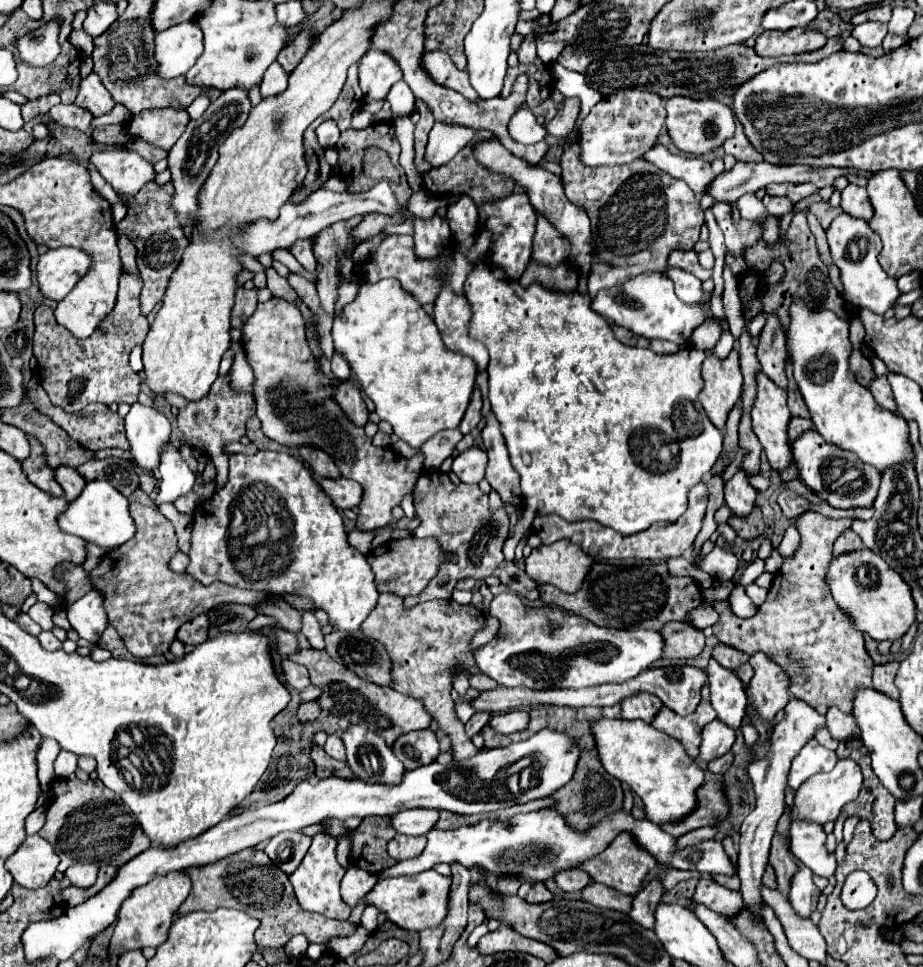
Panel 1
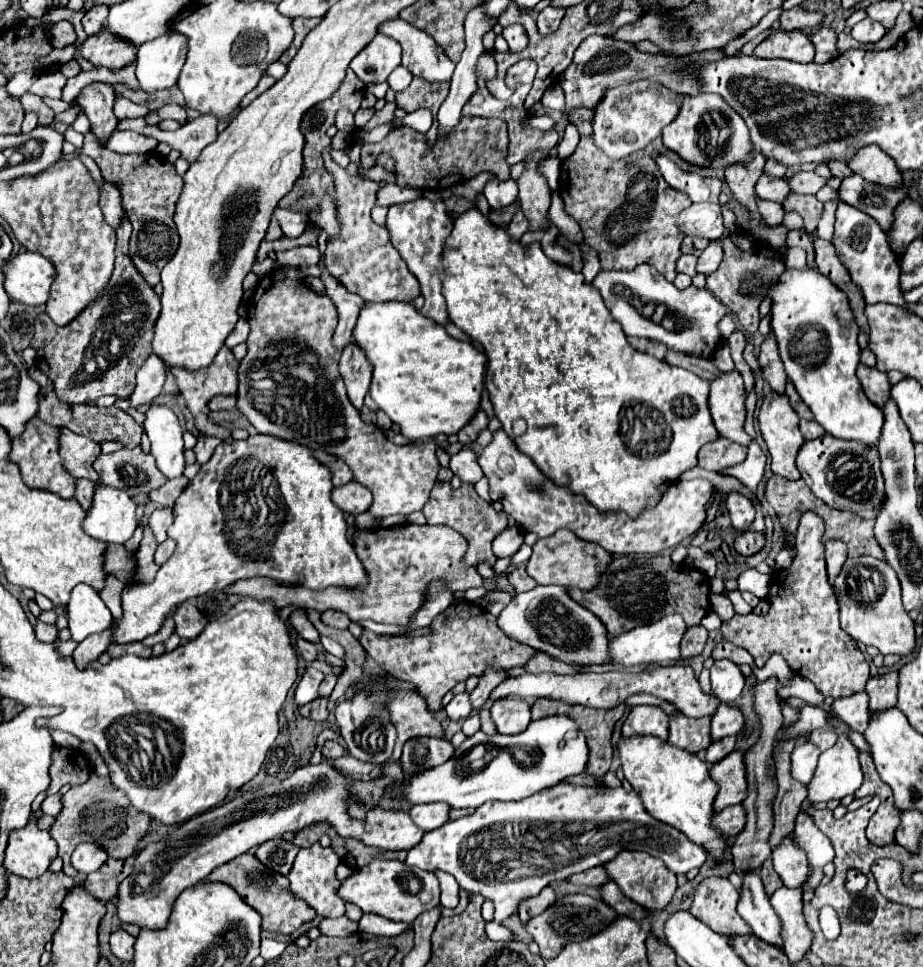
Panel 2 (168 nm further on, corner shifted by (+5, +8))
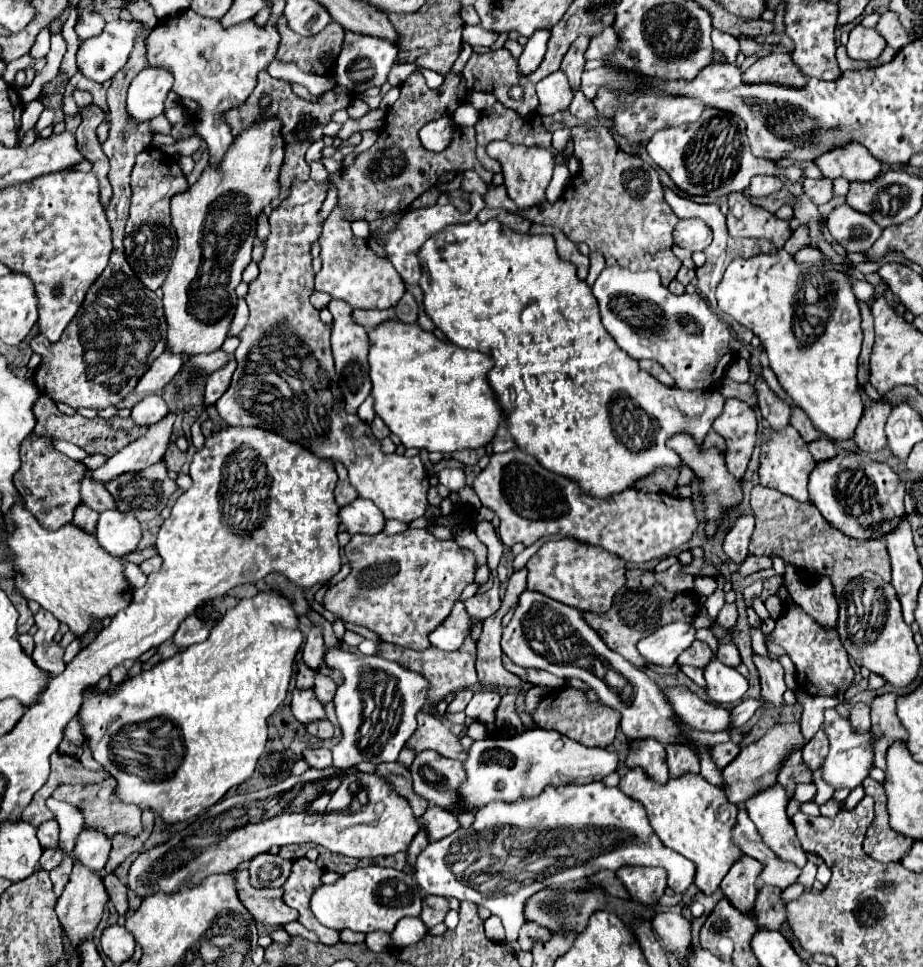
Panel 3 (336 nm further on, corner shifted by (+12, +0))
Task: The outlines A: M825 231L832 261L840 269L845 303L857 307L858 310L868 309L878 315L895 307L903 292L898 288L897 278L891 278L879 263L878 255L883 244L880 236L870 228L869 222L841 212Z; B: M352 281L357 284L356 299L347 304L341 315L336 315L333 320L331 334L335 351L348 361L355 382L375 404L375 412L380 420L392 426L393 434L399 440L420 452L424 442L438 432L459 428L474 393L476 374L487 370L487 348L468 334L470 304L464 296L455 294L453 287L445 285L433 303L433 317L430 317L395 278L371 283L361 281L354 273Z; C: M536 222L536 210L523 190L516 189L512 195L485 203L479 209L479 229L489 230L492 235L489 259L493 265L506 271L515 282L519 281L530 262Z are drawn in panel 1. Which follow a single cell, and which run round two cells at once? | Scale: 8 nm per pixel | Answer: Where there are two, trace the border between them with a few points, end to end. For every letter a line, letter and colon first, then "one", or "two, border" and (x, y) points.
A: one
B: two, border (433, 317), (432, 321), (443, 343), (448, 348), (470, 357), (479, 371)
C: one

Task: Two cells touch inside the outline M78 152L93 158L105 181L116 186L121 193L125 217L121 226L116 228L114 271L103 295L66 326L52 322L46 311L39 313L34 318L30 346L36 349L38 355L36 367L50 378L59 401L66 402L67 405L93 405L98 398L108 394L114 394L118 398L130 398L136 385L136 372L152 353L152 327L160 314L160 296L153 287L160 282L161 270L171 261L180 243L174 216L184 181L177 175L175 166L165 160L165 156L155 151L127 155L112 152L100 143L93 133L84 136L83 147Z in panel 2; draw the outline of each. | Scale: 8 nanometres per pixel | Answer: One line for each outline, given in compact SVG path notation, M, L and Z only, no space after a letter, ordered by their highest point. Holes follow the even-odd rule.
M93 133L84 136L83 147L78 152L93 158L105 181L116 186L121 193L125 216L132 224L128 254L144 282L151 287L157 286L161 270L171 261L180 243L174 216L184 181L165 156L155 151L127 155L112 152Z
M126 216L116 228L115 266L103 295L87 306L78 318L59 326L46 311L34 318L30 346L36 349L37 363L52 382L59 401L67 405L96 403L98 398L115 395L130 398L136 372L152 353L152 327L160 314L160 296L140 277L128 254L132 224Z

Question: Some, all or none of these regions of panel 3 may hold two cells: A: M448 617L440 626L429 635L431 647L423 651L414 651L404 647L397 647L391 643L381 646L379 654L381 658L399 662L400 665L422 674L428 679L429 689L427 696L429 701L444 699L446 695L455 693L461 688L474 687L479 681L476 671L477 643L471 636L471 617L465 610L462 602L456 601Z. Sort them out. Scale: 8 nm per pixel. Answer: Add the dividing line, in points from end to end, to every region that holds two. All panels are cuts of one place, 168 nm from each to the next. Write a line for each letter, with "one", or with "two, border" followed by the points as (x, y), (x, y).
A: two, border (470, 635), (454, 650), (442, 650), (435, 646), (431, 647)

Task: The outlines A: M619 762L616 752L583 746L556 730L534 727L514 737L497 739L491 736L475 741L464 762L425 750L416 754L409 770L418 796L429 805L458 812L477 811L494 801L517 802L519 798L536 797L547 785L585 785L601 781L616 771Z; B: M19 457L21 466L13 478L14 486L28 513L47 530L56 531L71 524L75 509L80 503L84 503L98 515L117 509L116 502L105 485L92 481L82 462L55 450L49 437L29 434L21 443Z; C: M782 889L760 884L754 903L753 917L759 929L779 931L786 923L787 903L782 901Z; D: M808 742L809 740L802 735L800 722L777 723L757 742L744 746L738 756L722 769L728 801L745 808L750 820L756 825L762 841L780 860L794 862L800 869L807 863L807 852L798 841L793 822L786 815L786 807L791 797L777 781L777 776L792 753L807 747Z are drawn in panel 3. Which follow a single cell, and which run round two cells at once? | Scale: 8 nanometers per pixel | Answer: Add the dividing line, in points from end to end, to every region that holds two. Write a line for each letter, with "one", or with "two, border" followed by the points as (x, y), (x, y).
A: two, border (463, 762), (462, 765), (466, 777), (459, 787), (461, 798), (459, 809)
B: two, border (87, 471), (80, 483), (82, 502)
C: one
D: two, border (776, 781), (764, 789), (755, 791), (743, 803), (743, 806)

